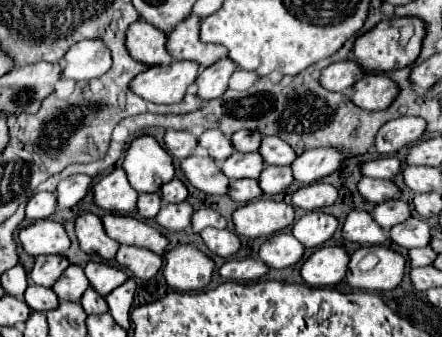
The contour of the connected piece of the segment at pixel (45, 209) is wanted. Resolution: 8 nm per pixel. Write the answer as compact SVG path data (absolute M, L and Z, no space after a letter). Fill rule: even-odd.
M36 193L26 205L26 217L32 221L48 219L56 211L54 193Z

